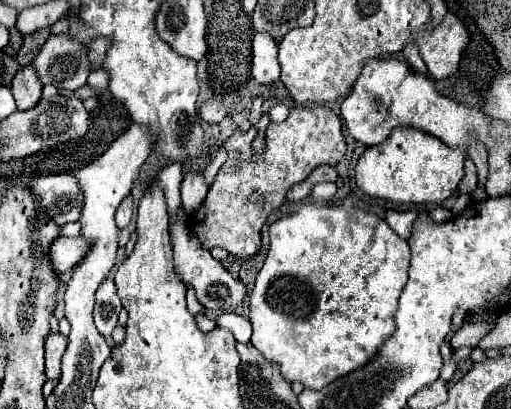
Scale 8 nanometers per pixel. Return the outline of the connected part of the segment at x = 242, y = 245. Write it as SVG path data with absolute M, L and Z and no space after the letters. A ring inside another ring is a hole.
M297 105L283 123L269 123L261 153L253 151L255 137L257 129L251 127L245 133L237 129L225 141L223 147L227 151L227 161L219 169L199 213L195 215L195 221L189 221L189 229L199 237L205 249L223 247L227 253L241 259L253 257L261 249L261 227L267 221L265 209L281 207L287 191L295 183L305 181L317 165L335 165L345 155L341 119L323 105ZM255 191L265 197L265 209L249 199Z

